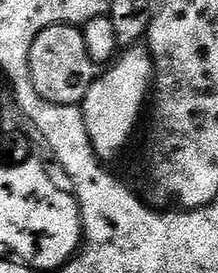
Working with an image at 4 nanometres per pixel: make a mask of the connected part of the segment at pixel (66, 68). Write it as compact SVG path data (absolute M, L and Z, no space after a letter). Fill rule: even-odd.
M70 23L44 27L28 50L28 68L34 89L47 103L74 107L83 104L90 85L96 80L98 64L86 53L84 32Z

